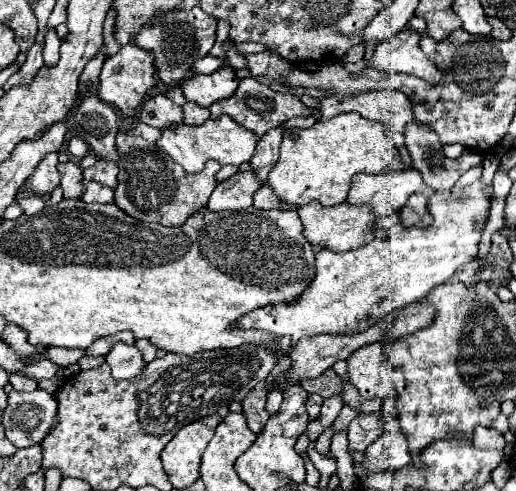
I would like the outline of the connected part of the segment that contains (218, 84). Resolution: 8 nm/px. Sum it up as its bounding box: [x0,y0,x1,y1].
[179,64,239,108]

